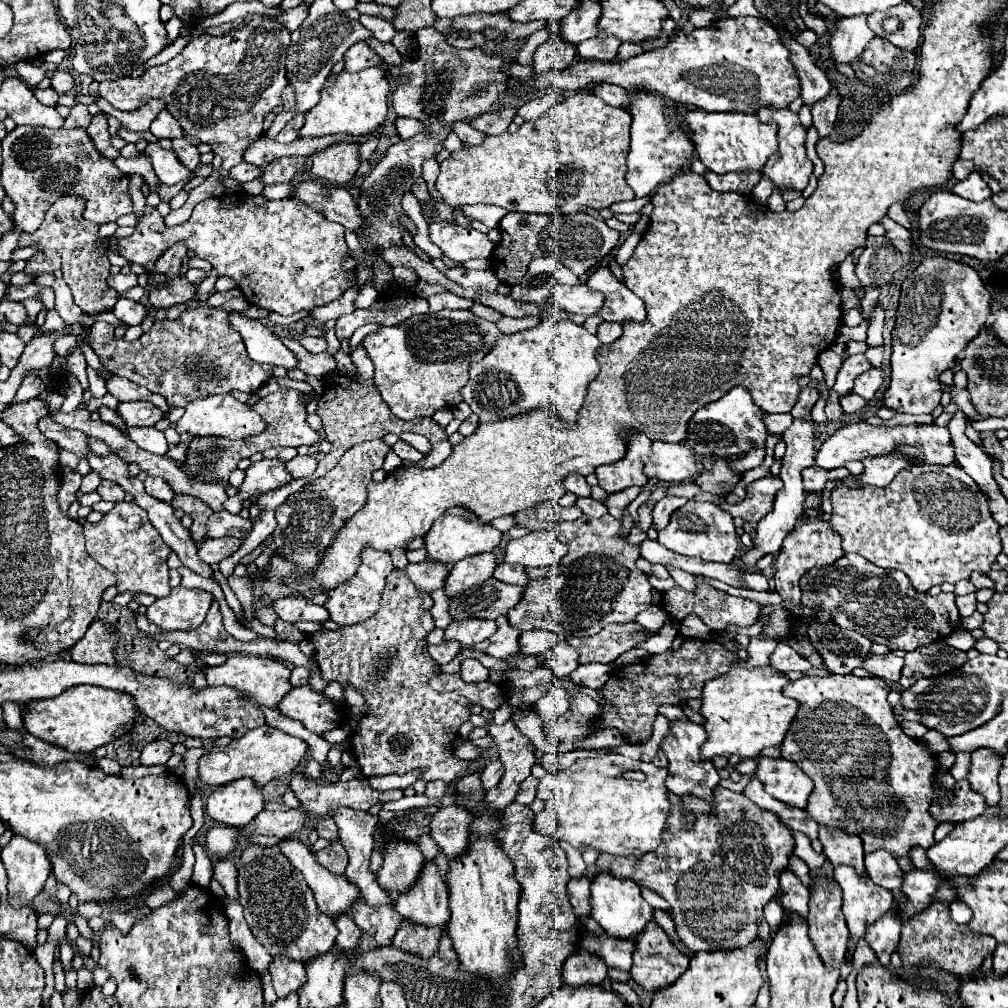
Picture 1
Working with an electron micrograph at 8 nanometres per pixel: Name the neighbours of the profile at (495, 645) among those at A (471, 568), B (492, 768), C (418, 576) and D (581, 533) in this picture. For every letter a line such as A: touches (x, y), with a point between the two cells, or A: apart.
A: apart
B: apart
C: apart
D: touches (513, 625)

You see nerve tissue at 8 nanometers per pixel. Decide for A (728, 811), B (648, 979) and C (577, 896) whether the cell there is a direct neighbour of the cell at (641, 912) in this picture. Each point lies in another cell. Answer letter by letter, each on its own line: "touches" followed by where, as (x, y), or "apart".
A: touches (621, 877)
B: touches (643, 931)
C: touches (590, 898)

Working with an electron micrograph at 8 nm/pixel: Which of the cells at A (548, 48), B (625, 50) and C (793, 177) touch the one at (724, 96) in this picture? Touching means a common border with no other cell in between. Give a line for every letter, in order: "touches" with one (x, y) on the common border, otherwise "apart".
A: touches (554, 69)
B: touches (631, 57)
C: touches (771, 107)

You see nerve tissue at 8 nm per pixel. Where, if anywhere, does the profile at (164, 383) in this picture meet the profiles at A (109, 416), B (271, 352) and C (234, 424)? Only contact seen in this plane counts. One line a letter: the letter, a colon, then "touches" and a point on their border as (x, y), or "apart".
A: apart
B: touches (245, 345)
C: touches (207, 395)

